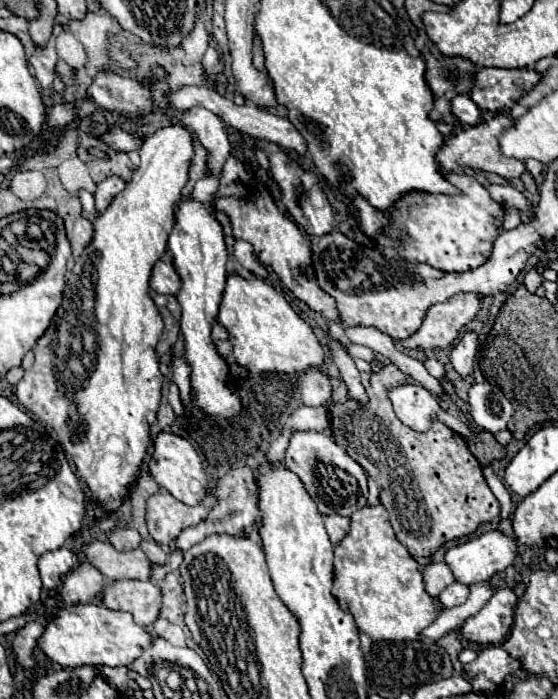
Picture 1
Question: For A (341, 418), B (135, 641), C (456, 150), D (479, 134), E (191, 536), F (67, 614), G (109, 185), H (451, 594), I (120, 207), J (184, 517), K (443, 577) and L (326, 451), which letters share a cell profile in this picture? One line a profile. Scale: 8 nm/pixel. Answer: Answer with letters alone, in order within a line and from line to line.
A
B F
C D
E
G
H
I
J
K
L

